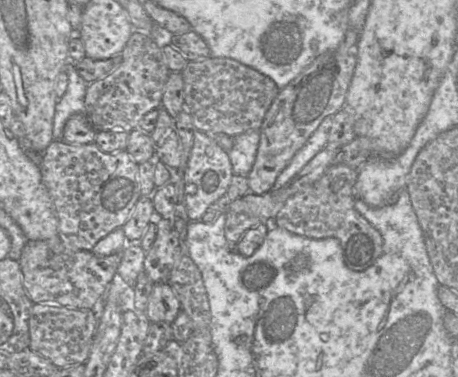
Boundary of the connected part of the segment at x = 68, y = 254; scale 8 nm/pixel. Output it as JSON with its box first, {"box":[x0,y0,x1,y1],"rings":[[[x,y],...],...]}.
{"box":[18,236,122,309],"rings":[[[59,236],[47,240],[27,240],[18,260],[25,291],[33,304],[62,305],[94,309],[105,300],[105,293],[117,275],[122,253],[99,257],[92,251],[67,248]]]}

